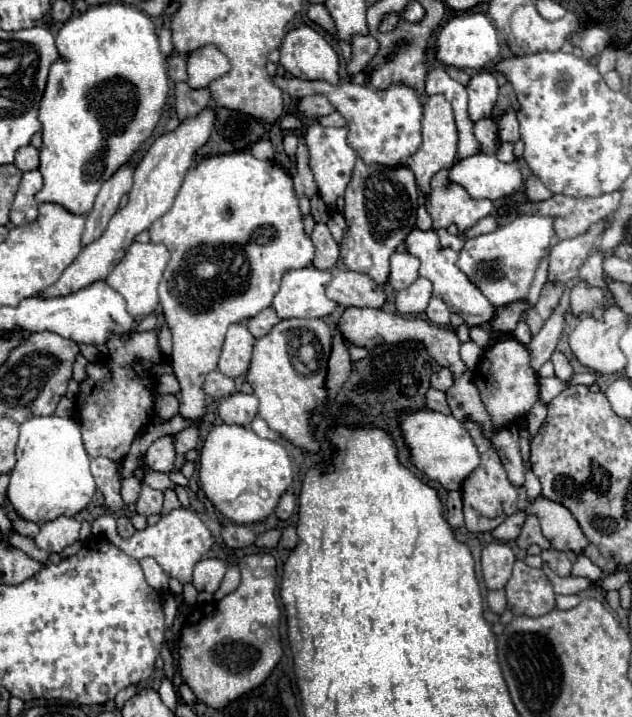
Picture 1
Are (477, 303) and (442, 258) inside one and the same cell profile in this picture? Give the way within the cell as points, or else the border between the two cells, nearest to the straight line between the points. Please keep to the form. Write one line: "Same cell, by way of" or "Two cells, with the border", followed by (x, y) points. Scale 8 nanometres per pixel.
Same cell, by way of (459, 289)

